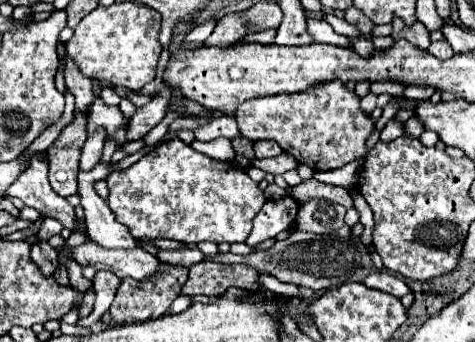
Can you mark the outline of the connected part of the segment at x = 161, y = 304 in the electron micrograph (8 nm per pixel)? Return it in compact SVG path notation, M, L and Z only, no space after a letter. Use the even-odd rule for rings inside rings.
M162 263L160 273L156 273L150 281L136 281L136 279L122 279L118 293L110 305L110 315L116 325L130 325L136 321L148 321L148 319L158 319L164 315L172 301L180 295L184 283L188 278L188 268Z

